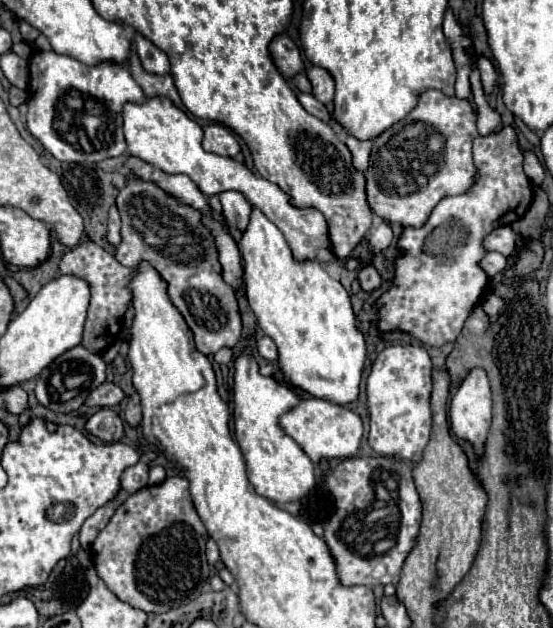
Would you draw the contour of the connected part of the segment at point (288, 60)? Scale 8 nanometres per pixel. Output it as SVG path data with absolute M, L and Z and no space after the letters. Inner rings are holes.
M281 33L279 37L275 37L271 41L269 51L271 51L273 61L275 61L275 65L277 65L277 69L281 71L283 77L291 79L297 73L303 73L305 71L303 59L301 59L301 53L299 53L299 47L285 33Z

